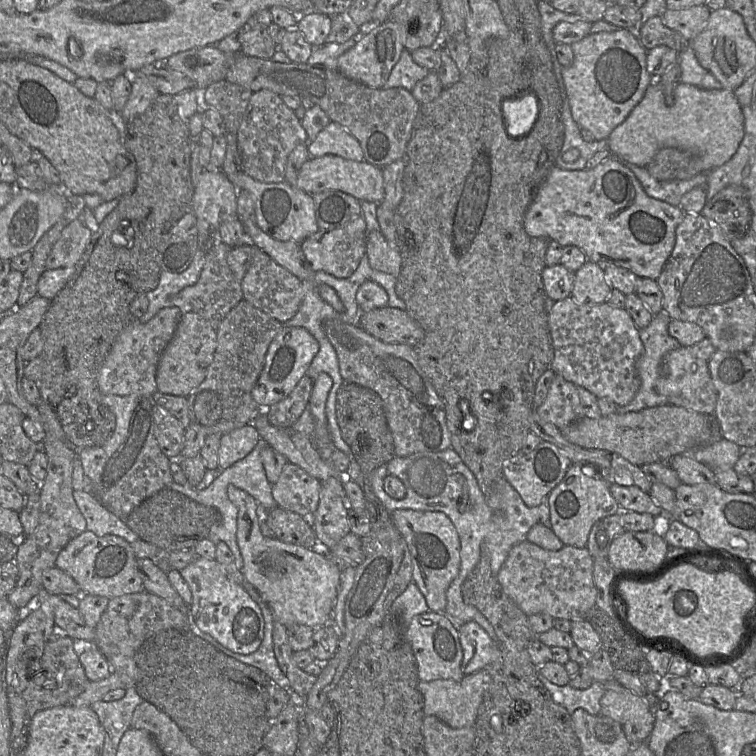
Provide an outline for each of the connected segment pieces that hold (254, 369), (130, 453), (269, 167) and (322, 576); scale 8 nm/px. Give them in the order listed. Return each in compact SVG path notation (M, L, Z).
M246 300L240 301L223 319L217 329L217 348L204 381L187 396L190 426L202 430L207 436L226 434L236 428L253 423L262 414L261 408L252 397L264 368L268 348L275 336L284 328L283 324L254 307Z
M141 398L132 414L124 442L115 448L114 455L106 459L97 490L95 489L96 499L122 520L146 498L173 482L171 459L163 454L155 436L154 404L155 402Z
M262 89L250 98L237 131L236 143L242 172L260 182L281 183L286 179L288 156L298 145L308 144L308 136L295 111L286 106L281 96Z
M233 485L227 487L227 496L238 509L237 543L243 558L242 576L260 593L274 620L285 627L306 625L317 629L329 624L342 567L331 561L322 548L309 549L263 536L257 515L258 502Z

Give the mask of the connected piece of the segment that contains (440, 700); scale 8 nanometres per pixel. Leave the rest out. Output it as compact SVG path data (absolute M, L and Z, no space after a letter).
M487 670L465 675L459 682L450 679L420 681L418 688L424 699L424 715L435 716L454 729L473 726L491 681L492 676Z

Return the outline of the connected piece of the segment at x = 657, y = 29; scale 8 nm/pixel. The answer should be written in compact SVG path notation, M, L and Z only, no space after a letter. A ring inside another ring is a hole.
M658 15L650 17L642 23L636 29L636 34L640 43L647 50L659 45L665 45L679 53L690 44L690 41L685 39L679 32L665 26L662 17Z

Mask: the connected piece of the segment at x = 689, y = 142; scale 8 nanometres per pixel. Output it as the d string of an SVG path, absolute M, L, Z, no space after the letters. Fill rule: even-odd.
M654 79L640 102L608 136L611 157L645 168L659 150L678 148L697 155L706 172L731 159L744 135L744 116L734 92L725 88L706 90L680 81L673 96L673 104L667 105Z

